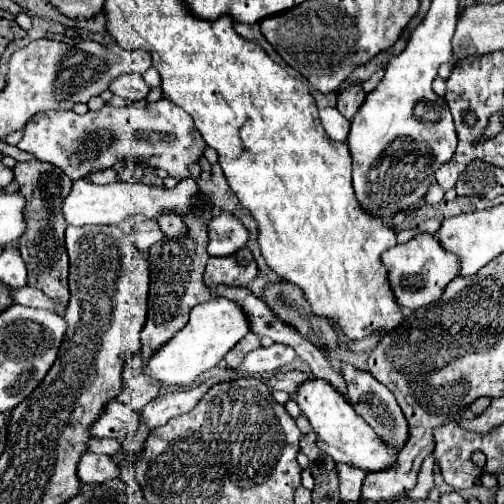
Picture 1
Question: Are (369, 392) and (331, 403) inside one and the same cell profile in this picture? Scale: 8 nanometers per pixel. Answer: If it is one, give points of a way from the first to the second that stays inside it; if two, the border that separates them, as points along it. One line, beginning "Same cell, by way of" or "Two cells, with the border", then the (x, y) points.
Two cells, with the border (348, 400), (355, 408), (357, 415), (362, 417), (379, 434), (379, 437), (382, 437), (384, 442), (387, 442), (387, 445), (395, 446), (398, 450)

